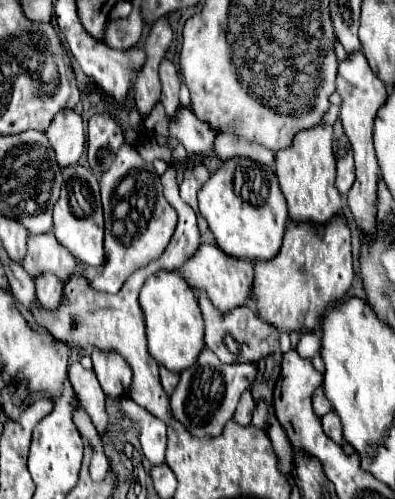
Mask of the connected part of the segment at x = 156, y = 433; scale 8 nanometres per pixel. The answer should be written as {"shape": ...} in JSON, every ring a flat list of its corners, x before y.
{"shape":[[121,397,121,408,127,416,139,424,139,440,143,456,151,462,151,466,159,466,165,462,165,440,167,440,167,426,163,420,155,418,133,400]]}

